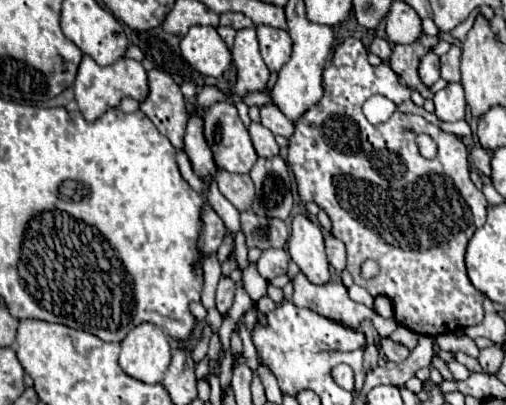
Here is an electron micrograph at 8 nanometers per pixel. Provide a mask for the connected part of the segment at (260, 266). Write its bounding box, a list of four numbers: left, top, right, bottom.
[257,248,289,280]

